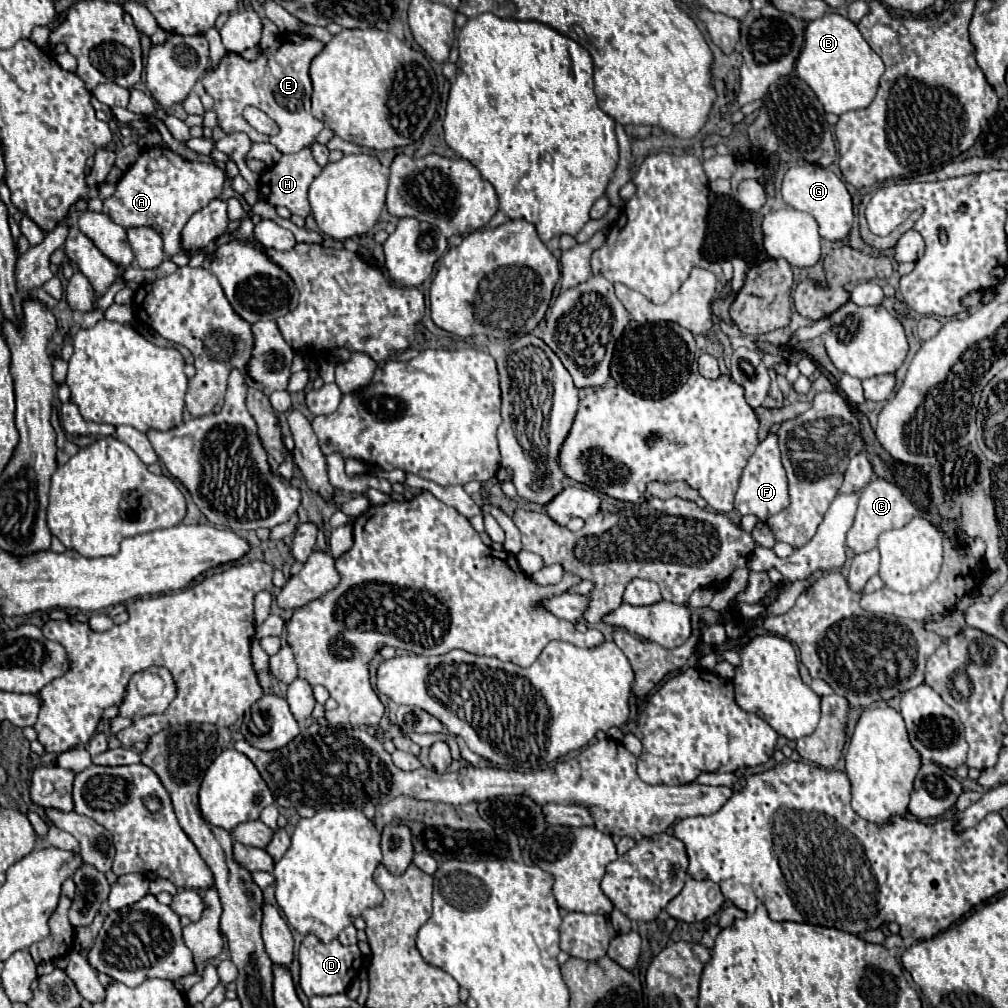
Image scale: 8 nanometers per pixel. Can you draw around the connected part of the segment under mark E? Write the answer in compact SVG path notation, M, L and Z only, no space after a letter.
M284 33L278 37L274 47L268 47L260 53L256 61L246 61L236 53L226 53L220 59L216 71L206 71L202 75L202 85L206 93L214 97L214 111L218 115L220 127L226 133L242 131L252 141L266 141L266 135L258 133L244 119L244 107L252 105L264 111L270 119L274 119L280 127L280 133L270 137L268 141L276 145L282 153L296 153L304 147L310 147L316 135L322 131L324 123L318 121L310 111L312 97L312 81L310 81L310 63L324 49L324 43L312 37L304 37L298 33Z

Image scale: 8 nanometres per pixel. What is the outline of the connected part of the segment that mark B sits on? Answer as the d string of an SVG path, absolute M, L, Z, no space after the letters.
M830 13L808 23L804 47L796 61L796 73L810 85L826 113L842 115L846 111L864 109L872 103L878 91L878 81L884 73L884 63L848 17Z

